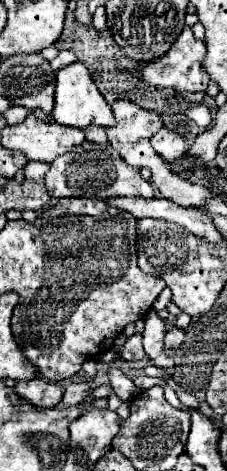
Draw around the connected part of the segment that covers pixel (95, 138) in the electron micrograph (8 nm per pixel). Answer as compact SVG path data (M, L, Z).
M88 125L84 129L84 135L92 143L102 143L102 139L106 139L106 129L104 127L98 127L98 125Z

